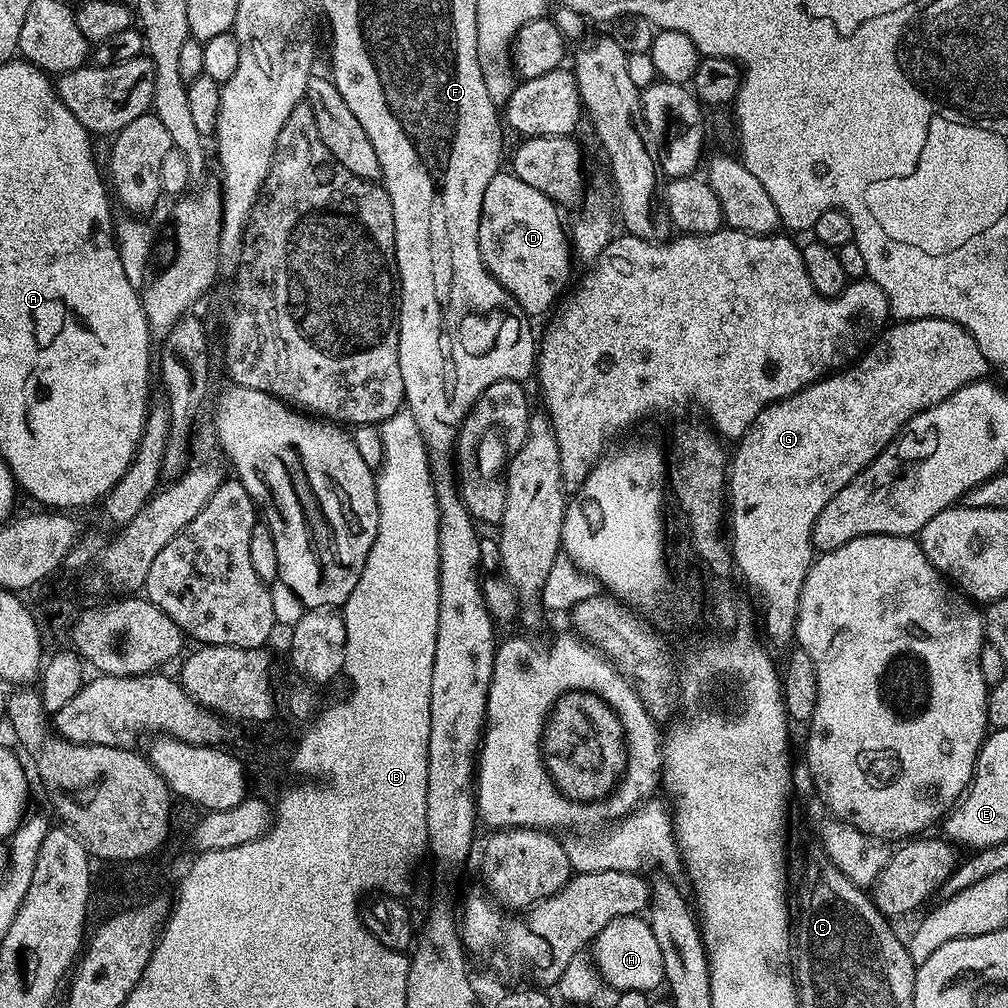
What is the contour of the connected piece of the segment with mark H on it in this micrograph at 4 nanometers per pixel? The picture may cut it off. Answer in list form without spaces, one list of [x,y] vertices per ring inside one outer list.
[[[643,915],[614,918],[606,930],[596,935],[590,945],[590,955],[596,962],[600,979],[620,992],[638,990],[655,993],[656,987],[664,984],[664,967],[662,954],[658,950],[658,942],[654,938],[654,930],[650,930],[647,919]]]

